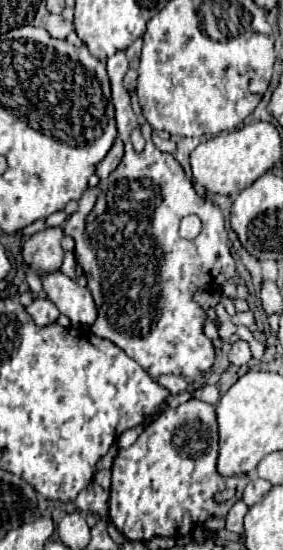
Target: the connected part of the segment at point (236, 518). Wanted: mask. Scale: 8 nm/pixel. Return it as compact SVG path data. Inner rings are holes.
M238 500L238 502L230 508L230 512L228 512L228 516L226 516L226 530L236 532L236 534L242 534L242 532L244 532L242 522L244 522L246 512L248 512L248 506L246 506L242 500Z

